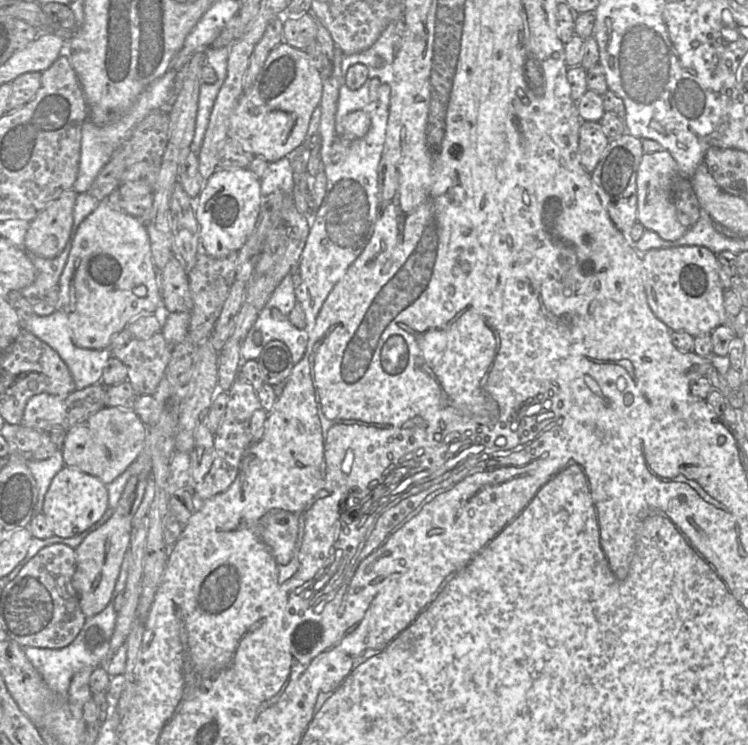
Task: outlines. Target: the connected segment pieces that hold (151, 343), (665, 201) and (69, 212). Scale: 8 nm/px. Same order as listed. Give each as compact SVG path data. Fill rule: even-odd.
M161 331L147 339L132 338L126 345L110 349L112 356L127 367L129 381L138 395L153 395L161 379L166 375L171 359L171 347Z
M666 149L643 154L636 176L637 221L667 241L678 240L687 231L676 217L672 200L672 186L676 176L679 176L677 163Z
M73 189L65 191L30 223L25 237L30 251L48 259L61 254L70 238L77 196Z

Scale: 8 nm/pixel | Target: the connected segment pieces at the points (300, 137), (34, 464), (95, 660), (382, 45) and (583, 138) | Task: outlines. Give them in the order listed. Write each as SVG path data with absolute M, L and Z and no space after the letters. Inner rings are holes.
M282 41L272 49L251 87L239 98L230 116L228 135L269 163L290 155L305 142L311 115L321 101L322 81L321 71L314 66L305 49L298 49Z
M62 451L56 452L46 460L36 461L25 458L26 465L35 479L37 487L37 502L33 516L42 514L45 495L54 476L65 466Z
M128 549L124 555L120 573L116 581L114 591L109 604L100 613L87 617L85 623L76 636L76 638L64 648L36 648L23 647L24 653L31 664L37 669L43 680L60 698L66 698L73 675L86 667L99 667L108 663L108 655L97 657L92 653L91 647L98 646L101 642L106 642L110 639L115 628L117 611L114 608L114 599L121 593L126 586L128 569L131 563L131 552ZM97 627L96 630L90 633L90 630Z
M399 17L393 19L383 30L377 41L370 48L355 54L343 55L342 57L340 76L341 86L339 89L337 109L335 113L335 132L337 136L343 137L343 119L348 113L357 110L362 110L368 114L370 118L370 127L365 136L360 139L356 139L349 144L347 153L338 162L326 162L324 155L321 154L321 161L324 166L324 173L327 180L326 193L321 206L315 211L315 218L310 225L310 231L303 248L300 261L298 263L297 271L300 275L301 282L299 286L294 288L292 282L293 274L289 272L275 288L271 297L249 330L241 346L240 356L243 361L257 360L263 347L267 343L273 340L280 340L284 342L289 348L293 363L298 363L305 354L309 334L315 326L317 316L321 310L321 307L323 306L323 303L325 302L334 286L345 275L351 264L363 252L373 234L378 205L378 167L384 148L386 128L389 117L391 92L390 84L393 81L392 64L396 55L396 50L394 47L394 35L396 34L396 23L398 20ZM376 57L380 57L382 59L382 65L380 67L377 67L375 64ZM358 63L368 67L368 76L360 88L351 90L345 85L345 76L349 67ZM296 305L300 305L305 315L304 328L298 328L290 321L290 313ZM256 332L261 332L262 334L262 340L258 344L255 343L253 339L253 336Z
M582 121L579 128L579 161L588 173L592 173L609 143L599 122Z

